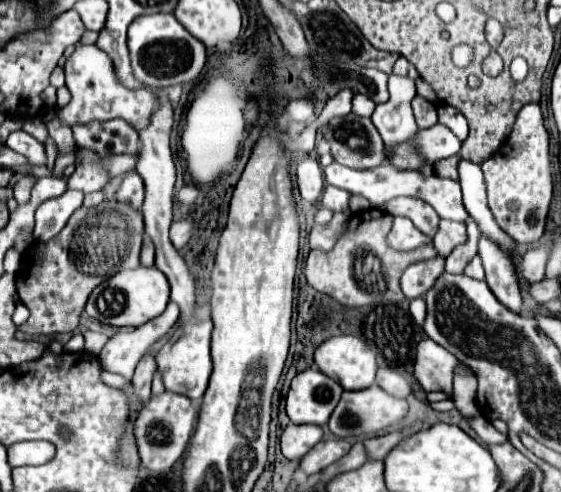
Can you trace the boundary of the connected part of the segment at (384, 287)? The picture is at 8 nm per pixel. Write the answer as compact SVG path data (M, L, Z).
M367 209L355 213L349 223L349 231L335 243L331 251L311 251L307 257L305 275L313 289L325 293L347 307L377 305L381 301L399 303L405 299L399 287L399 275L407 265L425 261L437 255L433 245L419 247L415 251L395 251L387 245L387 233L391 229L393 217L379 209Z

